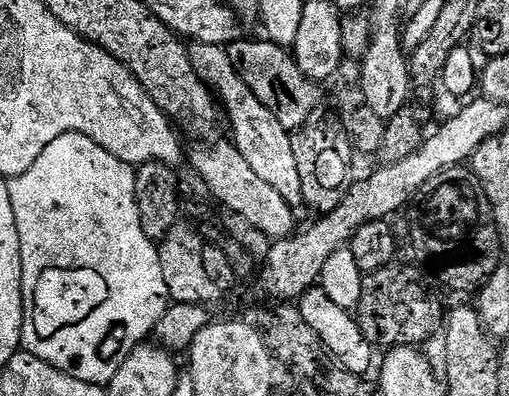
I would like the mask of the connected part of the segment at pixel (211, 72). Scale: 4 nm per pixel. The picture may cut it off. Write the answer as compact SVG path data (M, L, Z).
M193 42L188 48L188 56L200 80L216 96L226 116L226 123L232 126L231 142L236 144L242 157L246 157L250 169L254 169L254 173L258 173L266 185L278 189L278 193L282 193L292 208L303 208L303 181L298 173L297 162L294 161L289 131L280 124L278 117L274 117L274 113L270 113L270 109L266 109L266 105L262 105L262 101L258 101L258 97L254 97L250 85L242 81L238 69L234 69L234 61L230 61L224 47Z

